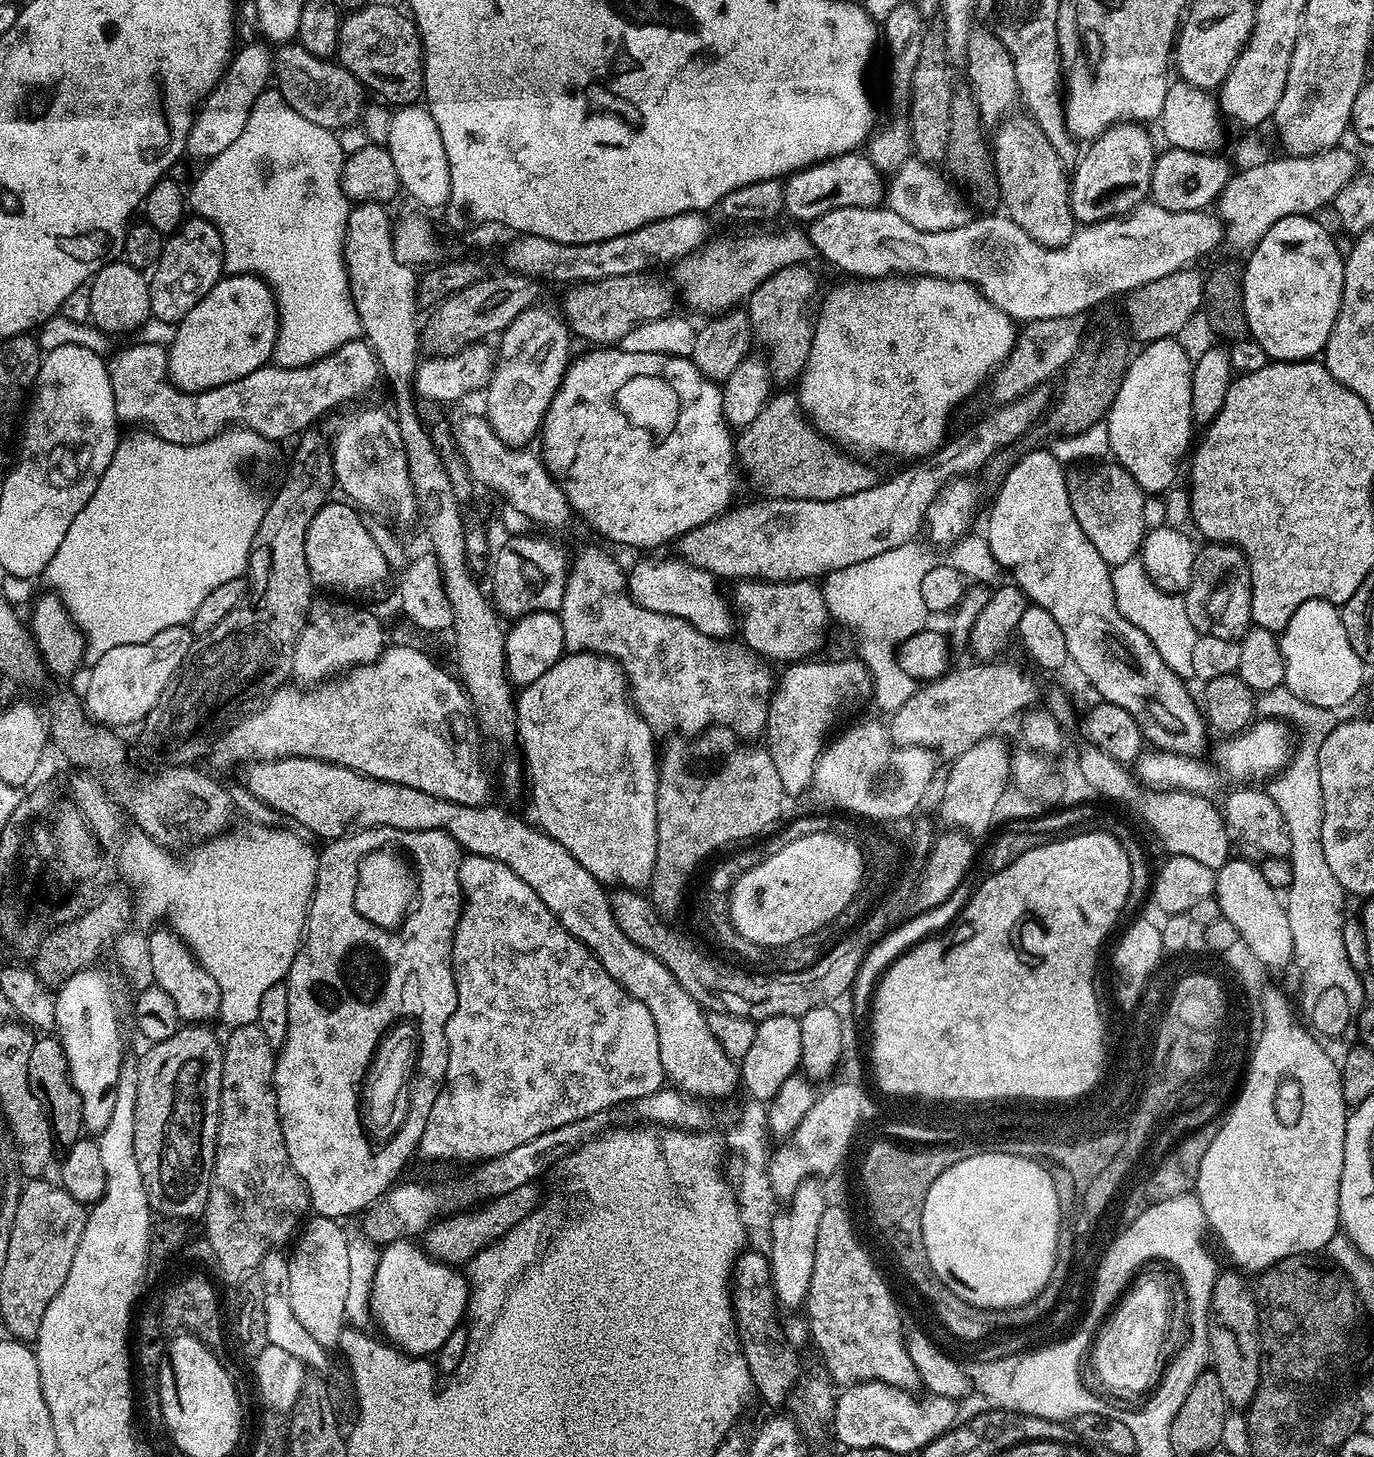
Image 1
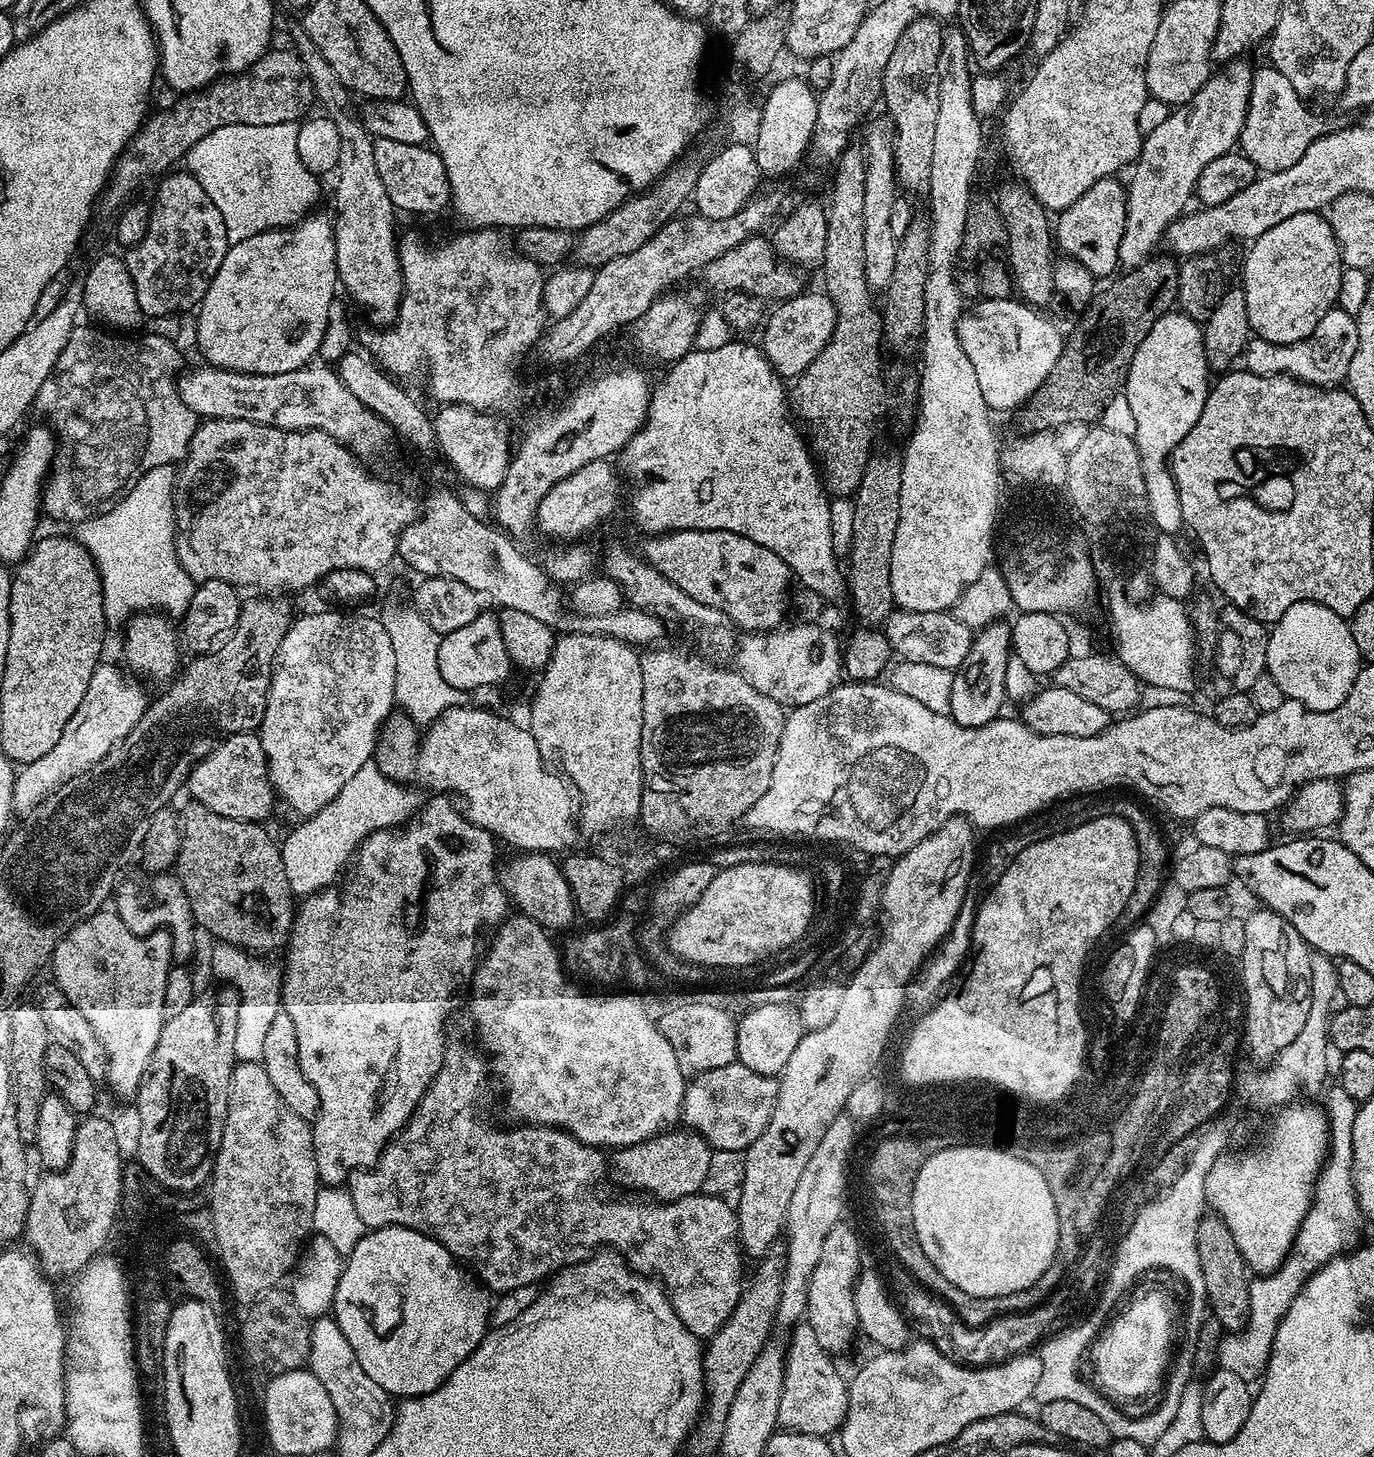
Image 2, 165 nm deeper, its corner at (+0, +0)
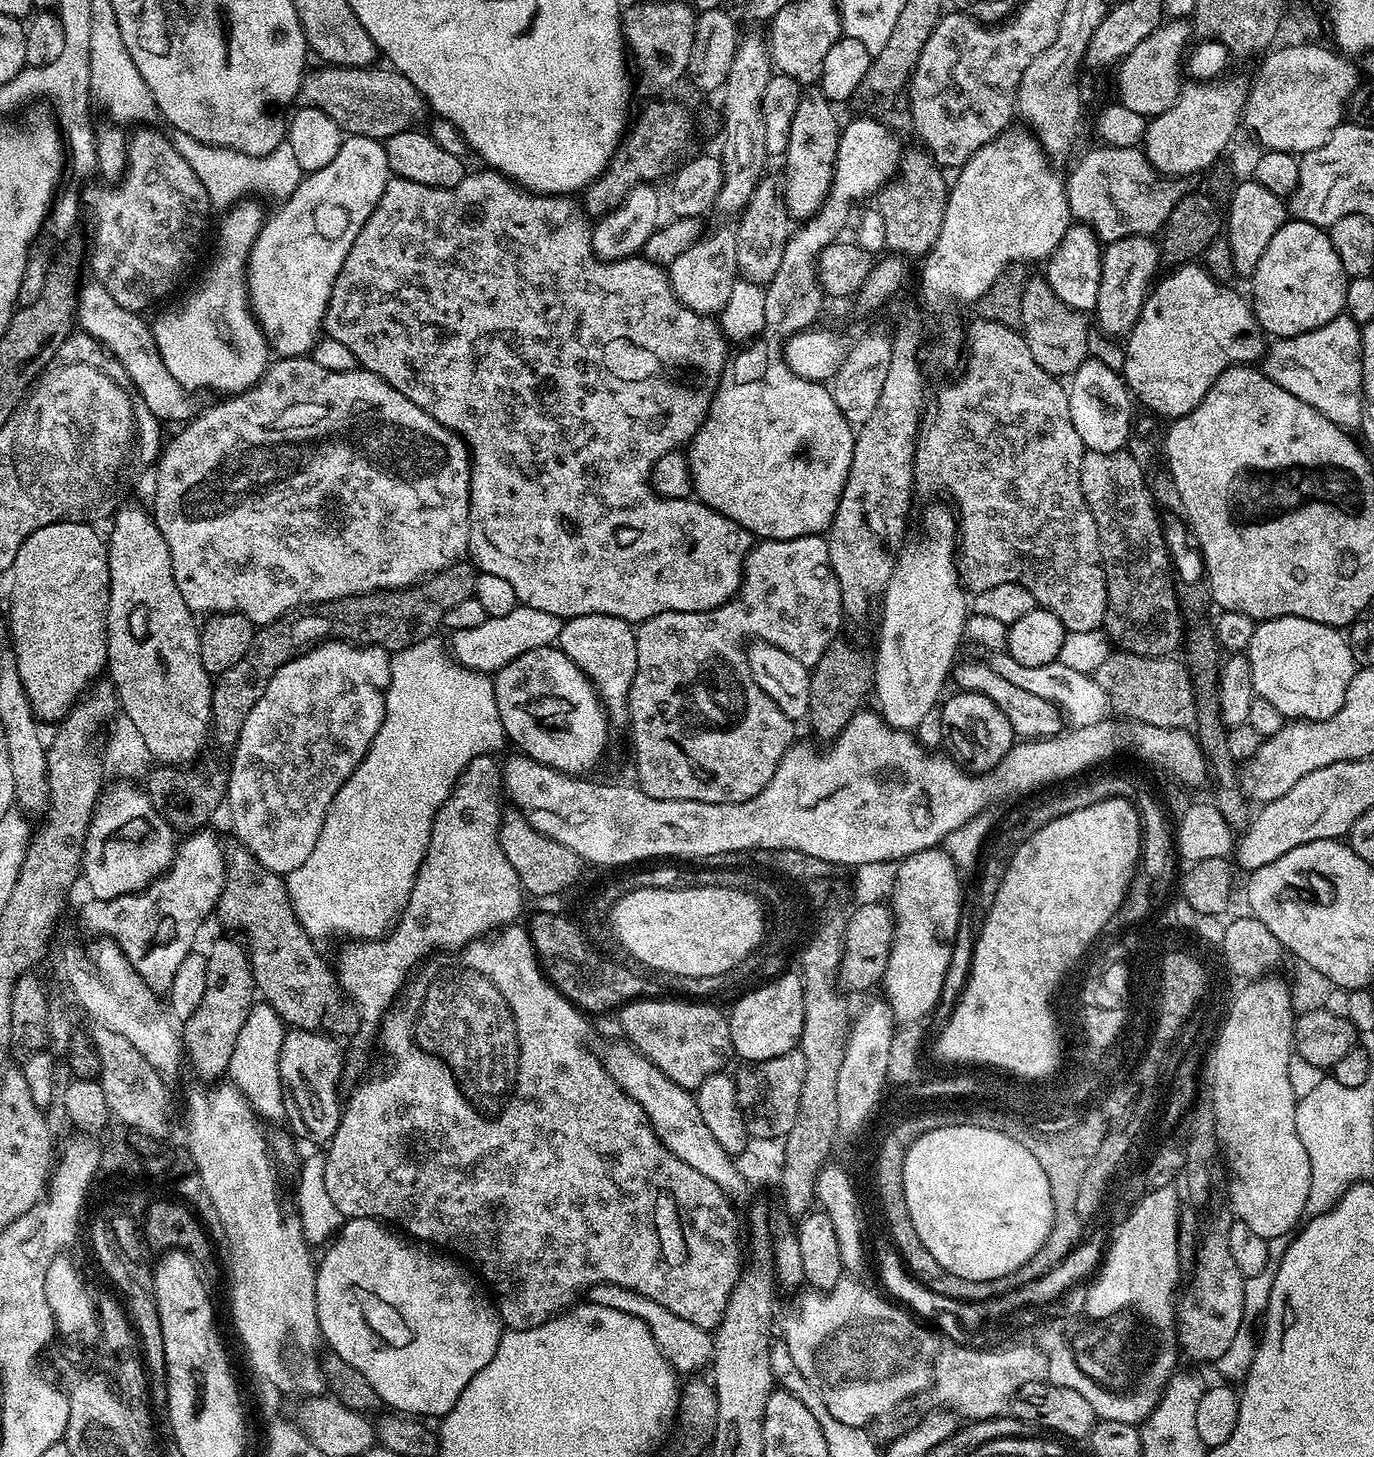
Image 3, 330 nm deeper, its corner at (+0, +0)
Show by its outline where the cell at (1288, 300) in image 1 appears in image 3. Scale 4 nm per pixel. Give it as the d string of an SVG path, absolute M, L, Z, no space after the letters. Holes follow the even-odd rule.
M1289 219L1270 238L1262 262L1250 277L1252 313L1260 331L1272 338L1306 334L1316 327L1326 326L1345 311L1350 277L1344 272L1342 258L1334 250L1331 235L1317 224Z

